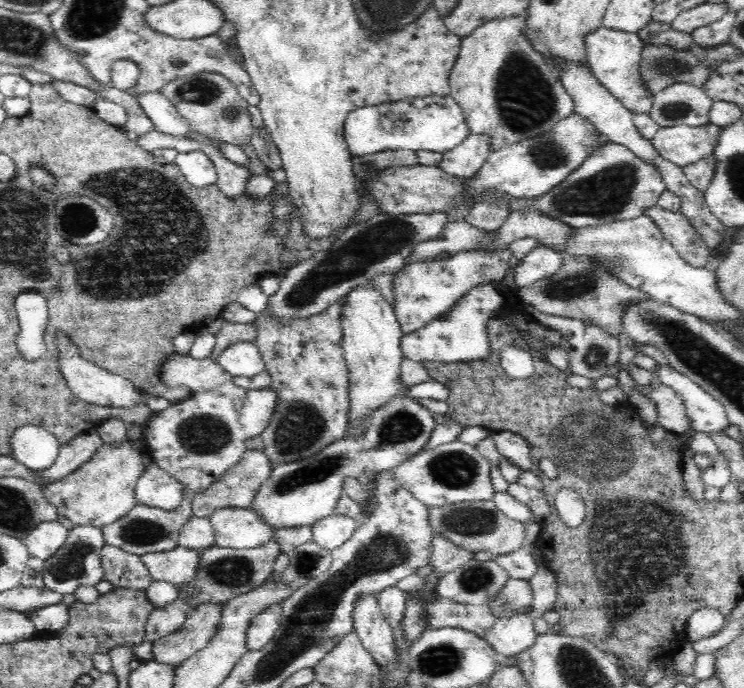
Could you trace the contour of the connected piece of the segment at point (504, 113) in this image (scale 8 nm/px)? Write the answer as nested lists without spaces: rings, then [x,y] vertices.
[[[526,13],[504,20],[490,20],[476,28],[470,36],[462,38],[460,54],[450,74],[450,95],[465,116],[468,133],[490,137],[490,153],[550,132],[558,122],[575,113],[575,102],[560,82],[559,76],[549,68],[541,54],[529,45],[524,34],[525,16]]]

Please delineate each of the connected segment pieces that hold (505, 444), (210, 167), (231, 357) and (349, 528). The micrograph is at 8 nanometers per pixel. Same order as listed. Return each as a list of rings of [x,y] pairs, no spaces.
[[[508,430],[491,431],[490,436],[501,458],[508,460],[522,471],[530,470],[531,450],[525,438]]]
[[[200,150],[192,152],[180,152],[174,164],[178,166],[180,173],[188,184],[195,188],[205,188],[217,184],[218,174],[214,162]]]
[[[238,341],[218,356],[220,365],[234,376],[251,377],[266,370],[266,363],[255,341]]]
[[[334,514],[315,522],[312,526],[312,542],[330,553],[344,545],[357,530],[358,521]]]

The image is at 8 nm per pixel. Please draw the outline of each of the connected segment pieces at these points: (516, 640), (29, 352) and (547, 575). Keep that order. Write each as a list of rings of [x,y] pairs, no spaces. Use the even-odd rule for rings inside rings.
[[[516,614],[509,618],[498,618],[495,628],[486,639],[497,655],[516,657],[535,646],[539,635],[534,629],[531,615]]]
[[[20,294],[20,298],[16,298],[16,312],[22,328],[22,334],[16,338],[16,345],[26,359],[36,359],[43,353],[47,304],[38,294]]]
[[[545,565],[538,567],[536,574],[529,578],[534,594],[532,611],[542,616],[544,611],[552,610],[557,597],[556,575]]]

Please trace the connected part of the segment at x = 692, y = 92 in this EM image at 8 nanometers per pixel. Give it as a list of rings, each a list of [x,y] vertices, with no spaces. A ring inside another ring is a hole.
[[[677,82],[655,94],[649,115],[662,128],[704,126],[710,123],[708,111],[712,103],[703,87]]]

